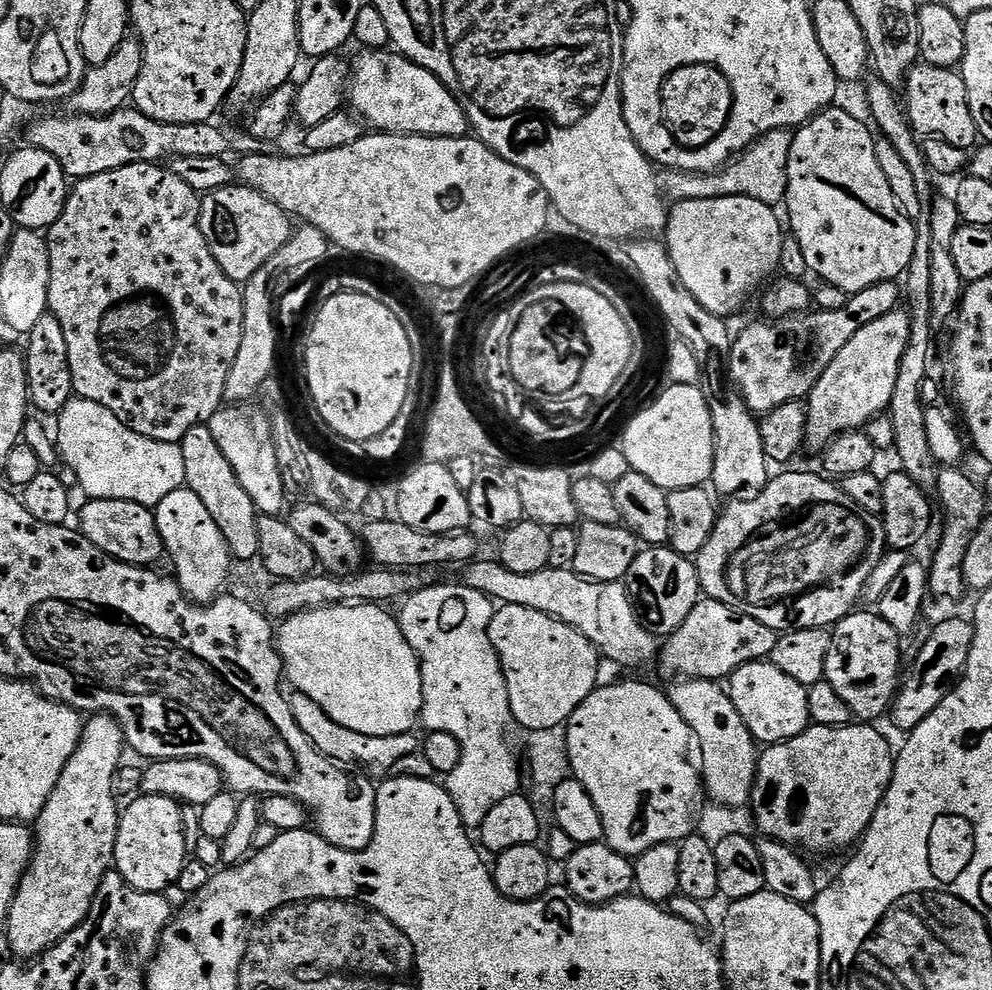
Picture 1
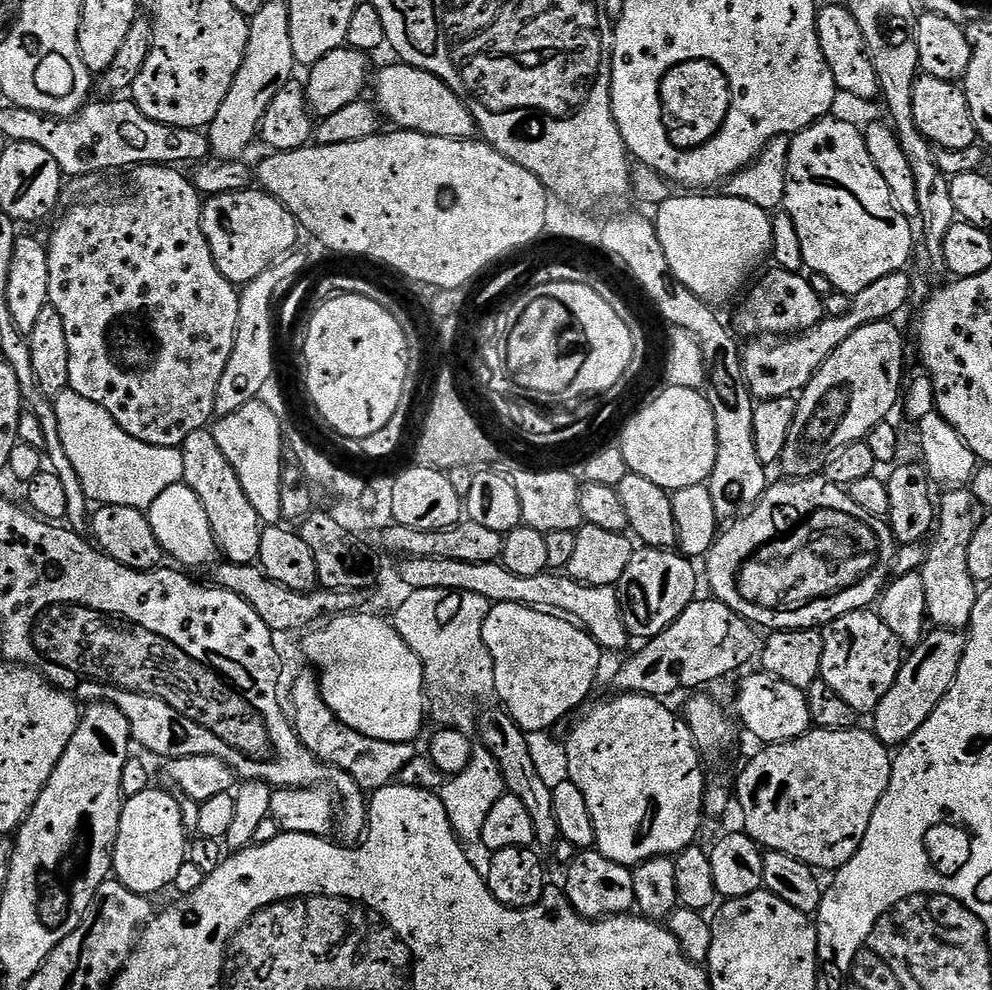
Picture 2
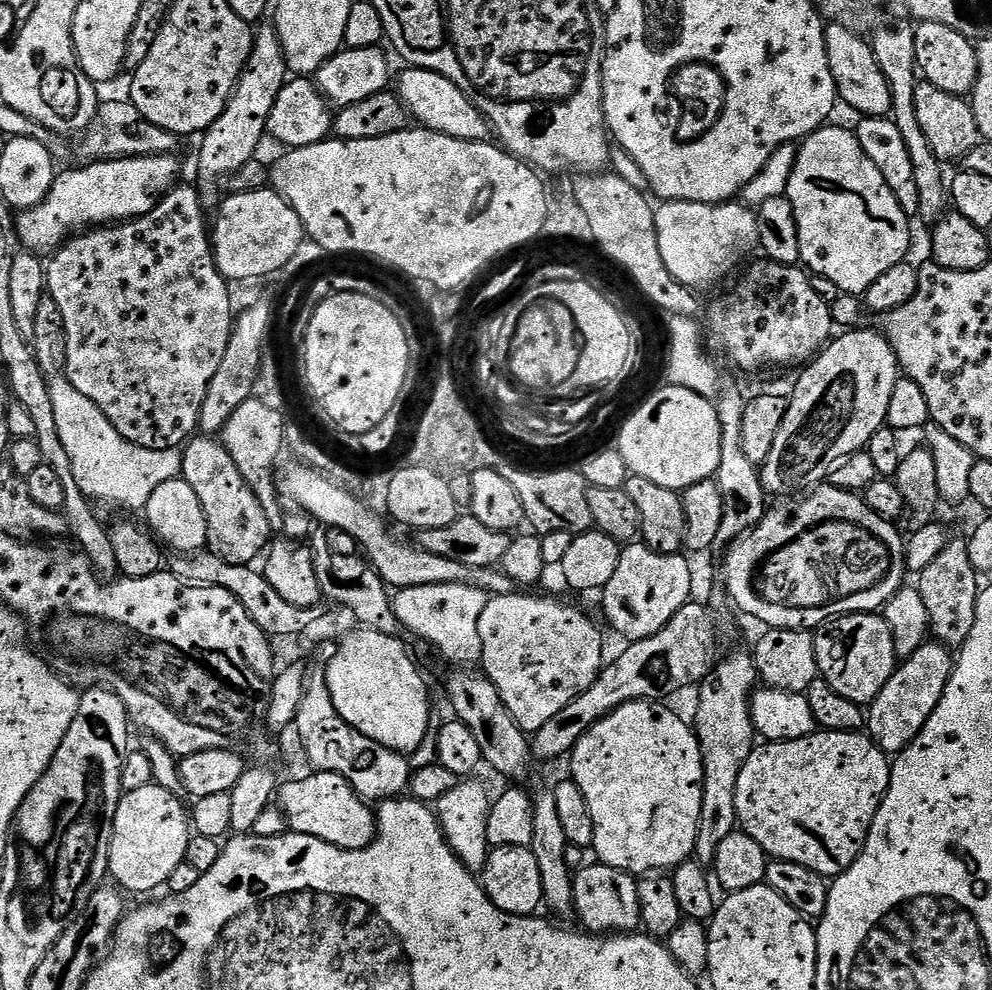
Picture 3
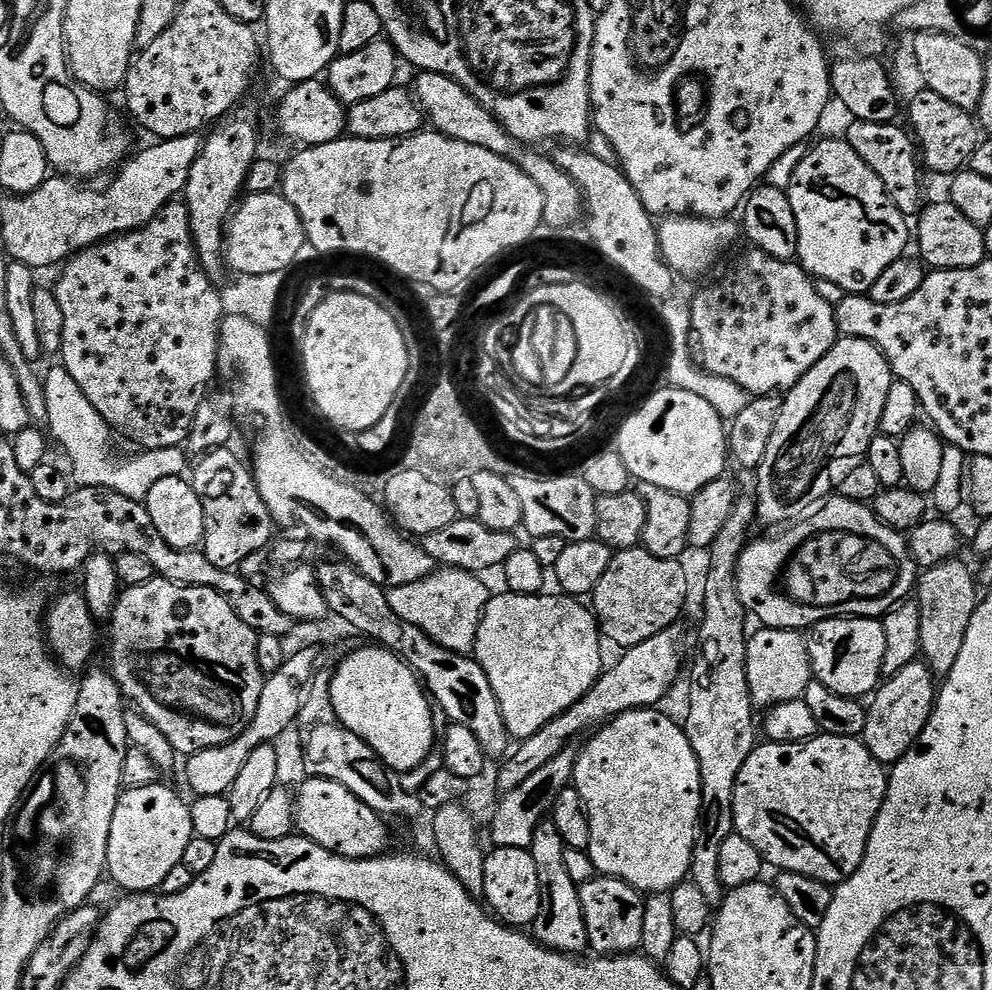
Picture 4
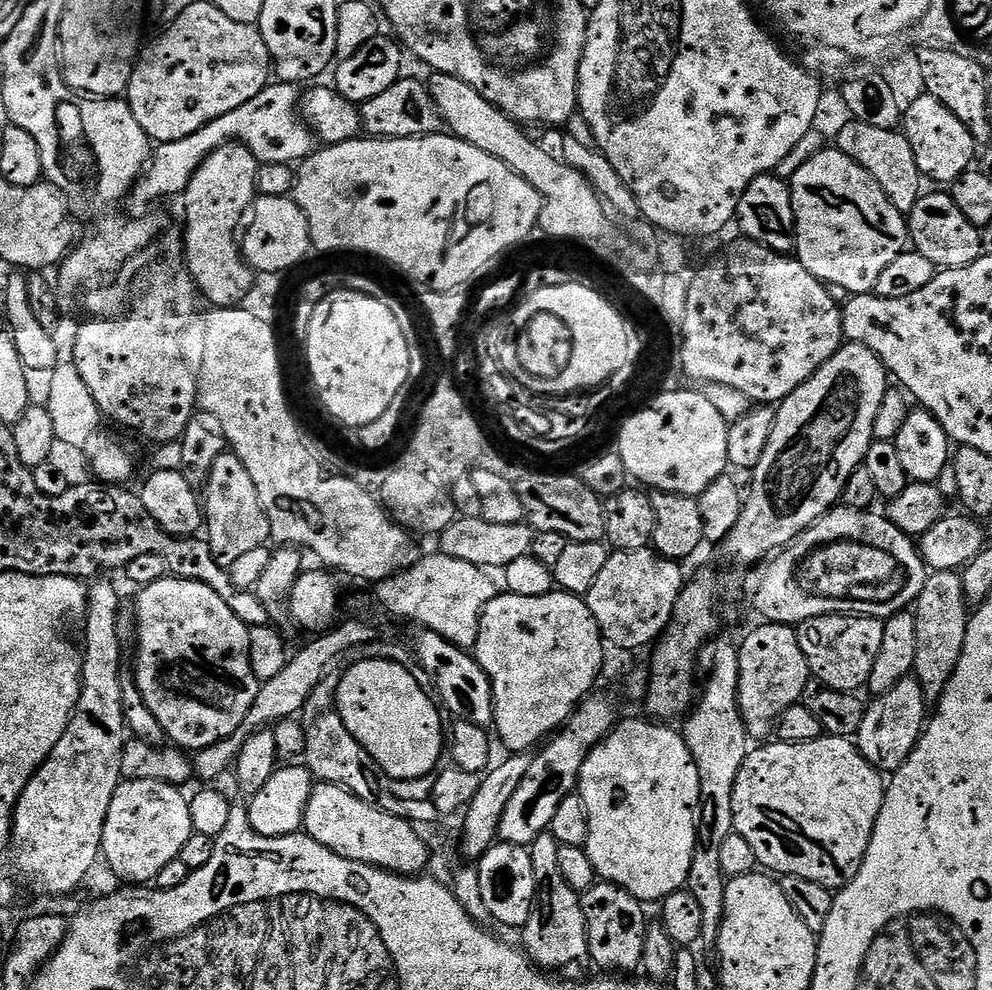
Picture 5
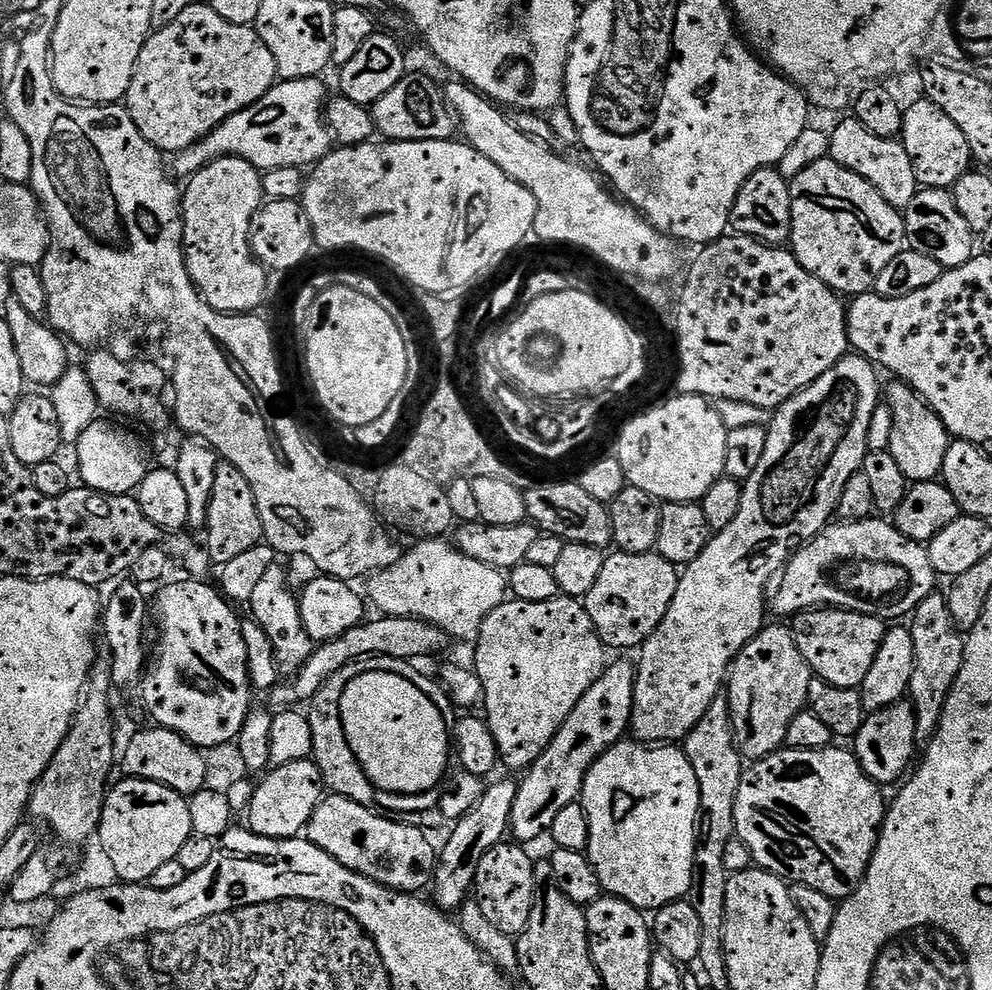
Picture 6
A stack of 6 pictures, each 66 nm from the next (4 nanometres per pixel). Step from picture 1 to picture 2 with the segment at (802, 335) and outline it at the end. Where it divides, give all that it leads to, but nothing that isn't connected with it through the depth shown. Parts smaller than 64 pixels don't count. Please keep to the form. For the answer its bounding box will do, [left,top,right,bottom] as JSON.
[742,271,911,401]

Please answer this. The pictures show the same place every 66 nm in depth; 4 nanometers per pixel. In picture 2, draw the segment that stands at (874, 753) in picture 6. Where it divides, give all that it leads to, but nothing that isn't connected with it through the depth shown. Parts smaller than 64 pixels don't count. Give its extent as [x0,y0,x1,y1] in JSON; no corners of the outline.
[871,628,967,746]

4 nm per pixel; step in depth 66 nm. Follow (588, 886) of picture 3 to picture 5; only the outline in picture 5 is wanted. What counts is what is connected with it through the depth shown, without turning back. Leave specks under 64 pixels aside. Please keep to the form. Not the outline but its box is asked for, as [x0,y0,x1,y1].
[583,882,650,974]

